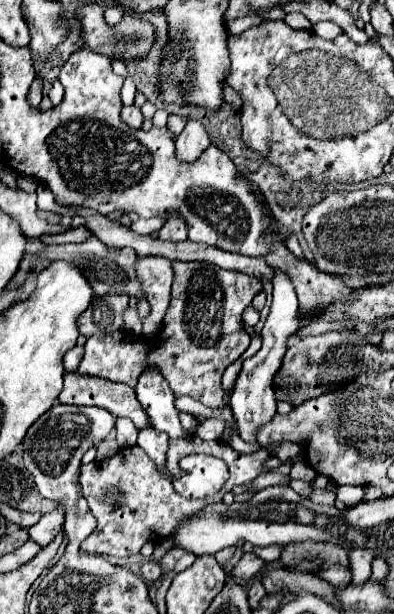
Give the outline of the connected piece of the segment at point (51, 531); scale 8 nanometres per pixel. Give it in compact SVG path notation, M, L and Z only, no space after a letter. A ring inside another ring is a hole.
M57 506L55 512L43 514L41 520L29 528L29 536L39 546L47 546L61 532L61 526L63 526L63 508Z

